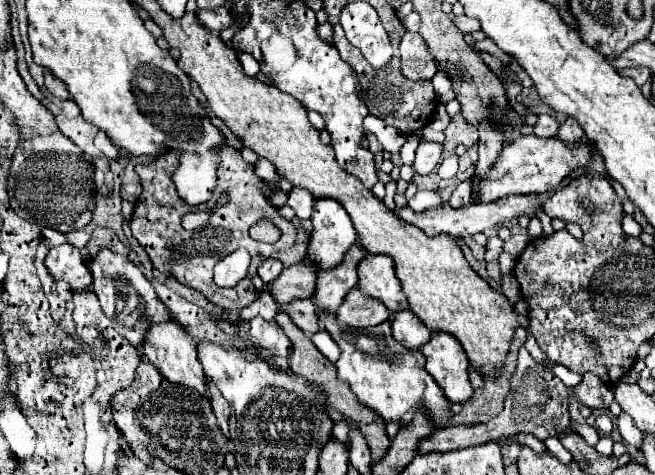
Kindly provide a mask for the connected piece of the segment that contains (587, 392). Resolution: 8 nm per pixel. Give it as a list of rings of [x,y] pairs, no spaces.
[[[522,347],[518,353],[518,367],[516,367],[516,373],[510,383],[510,393],[508,393],[504,411],[498,417],[490,419],[488,423],[436,429],[426,441],[420,443],[420,451],[422,453],[454,451],[454,449],[482,445],[486,441],[496,441],[500,437],[512,437],[518,433],[534,433],[542,441],[548,437],[560,437],[562,433],[572,429],[572,421],[568,415],[568,397],[578,397],[578,401],[582,401],[590,409],[602,409],[602,407],[608,409],[614,401],[614,391],[604,381],[598,381],[598,377],[594,373],[586,373],[578,387],[566,387],[554,373],[550,373],[548,369],[538,365],[530,357],[526,347]]]

